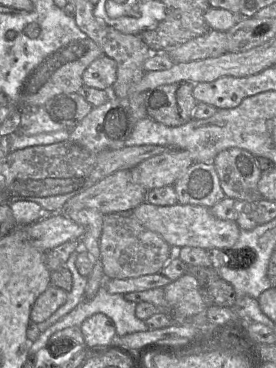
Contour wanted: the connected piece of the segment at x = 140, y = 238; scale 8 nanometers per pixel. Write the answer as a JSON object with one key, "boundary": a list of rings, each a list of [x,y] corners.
{"boundary":[[[120,212],[104,216],[99,241],[103,271],[109,279],[127,279],[160,273],[175,255],[175,250],[158,234],[150,231],[132,217],[132,212]]]}

